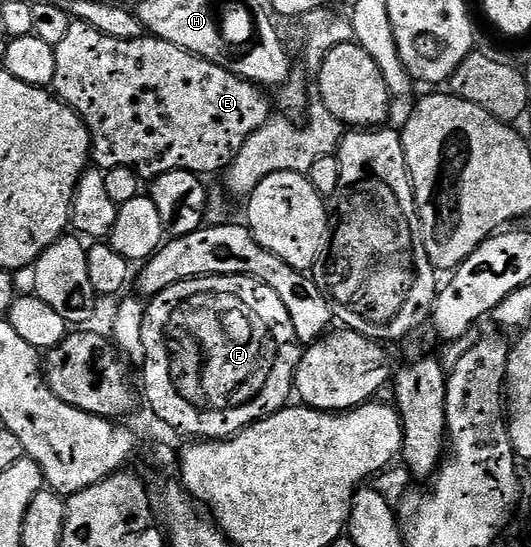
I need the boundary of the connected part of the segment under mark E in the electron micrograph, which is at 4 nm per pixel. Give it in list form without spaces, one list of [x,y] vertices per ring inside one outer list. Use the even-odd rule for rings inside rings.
[[[76,21],[71,25],[71,29],[67,29],[67,37],[63,37],[63,41],[59,41],[59,45],[55,48],[55,81],[52,90],[62,103],[69,106],[85,122],[85,128],[89,130],[92,162],[104,172],[116,167],[126,167],[134,171],[138,177],[146,177],[145,175],[156,177],[172,171],[190,171],[193,175],[209,177],[212,171],[224,172],[247,141],[247,137],[251,137],[251,133],[255,133],[271,118],[269,99],[265,96],[268,94],[256,83],[240,79],[238,75],[232,75],[227,69],[206,59],[200,59],[198,55],[192,55],[191,52],[179,49],[162,39],[142,37],[123,41],[115,37],[107,37],[99,33],[99,29]]]

